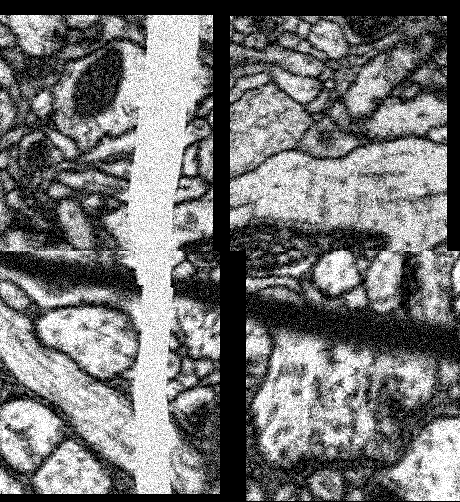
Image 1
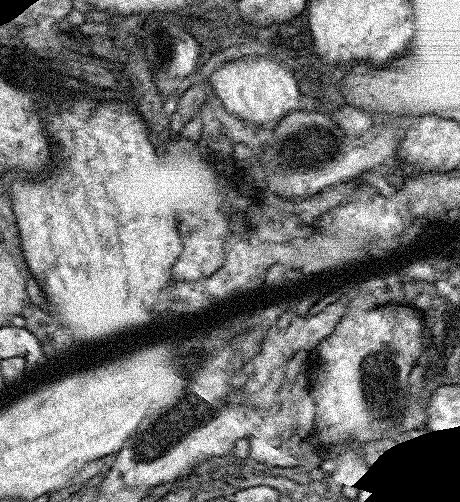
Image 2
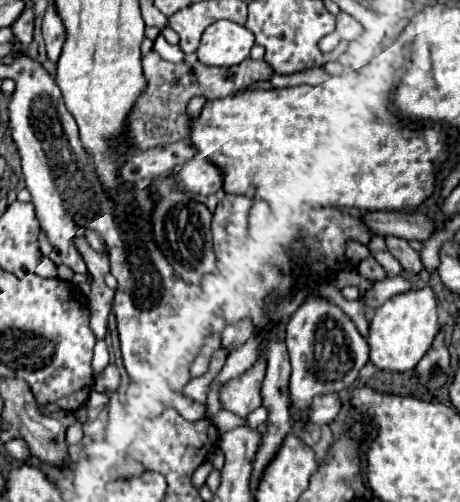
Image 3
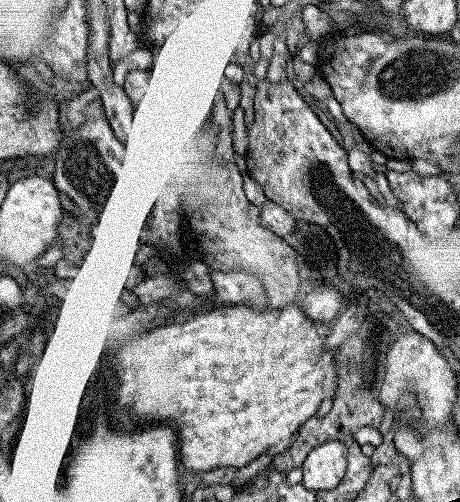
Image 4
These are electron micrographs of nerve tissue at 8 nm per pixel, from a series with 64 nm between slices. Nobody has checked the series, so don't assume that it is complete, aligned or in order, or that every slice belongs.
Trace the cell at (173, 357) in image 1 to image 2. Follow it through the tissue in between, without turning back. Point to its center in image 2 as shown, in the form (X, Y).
(212, 127)

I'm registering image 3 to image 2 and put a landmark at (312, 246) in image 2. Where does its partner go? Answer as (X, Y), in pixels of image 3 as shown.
(244, 322)

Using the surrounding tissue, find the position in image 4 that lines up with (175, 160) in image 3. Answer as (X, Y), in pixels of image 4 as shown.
(326, 342)

